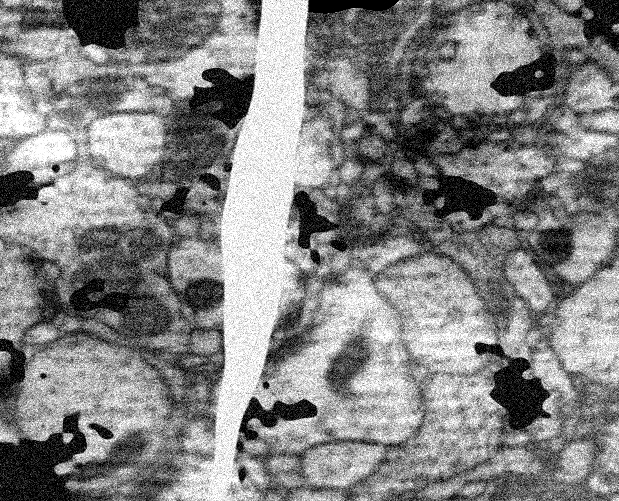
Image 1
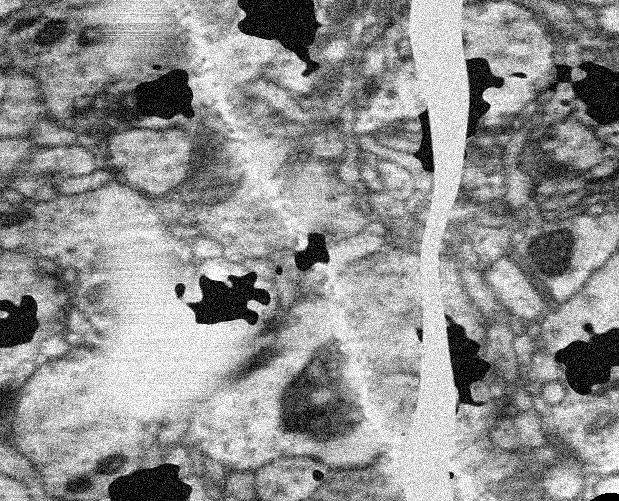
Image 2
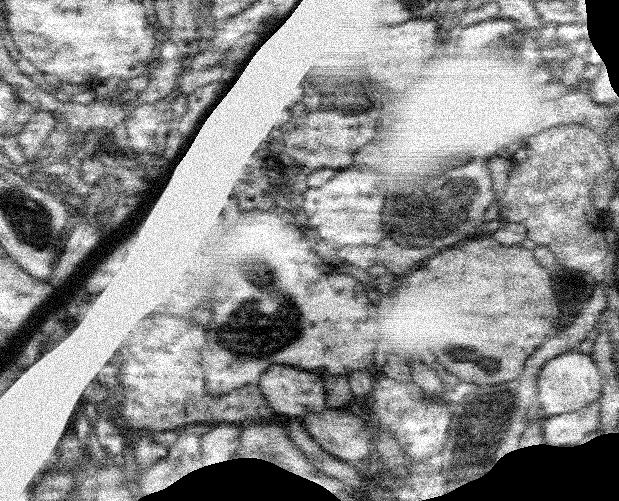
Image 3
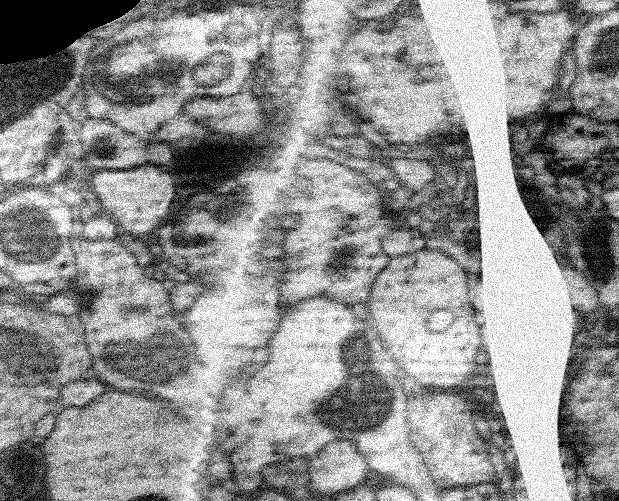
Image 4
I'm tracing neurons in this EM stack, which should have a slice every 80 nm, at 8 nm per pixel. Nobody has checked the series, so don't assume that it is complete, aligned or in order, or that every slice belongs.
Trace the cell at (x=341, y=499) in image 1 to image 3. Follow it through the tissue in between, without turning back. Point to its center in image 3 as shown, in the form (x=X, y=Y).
(x=344, y=435)

